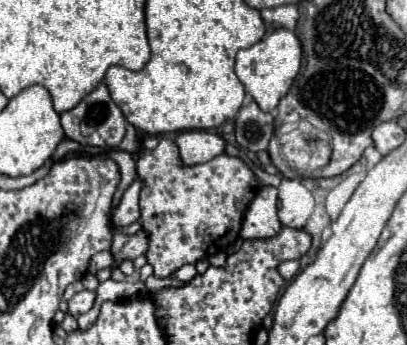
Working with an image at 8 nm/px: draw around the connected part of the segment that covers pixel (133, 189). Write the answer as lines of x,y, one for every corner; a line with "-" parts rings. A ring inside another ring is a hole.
134,179
132,185
124,191
120,203
112,209
112,221
118,229
134,223
140,219
140,211
138,211
138,197
142,191
142,181

